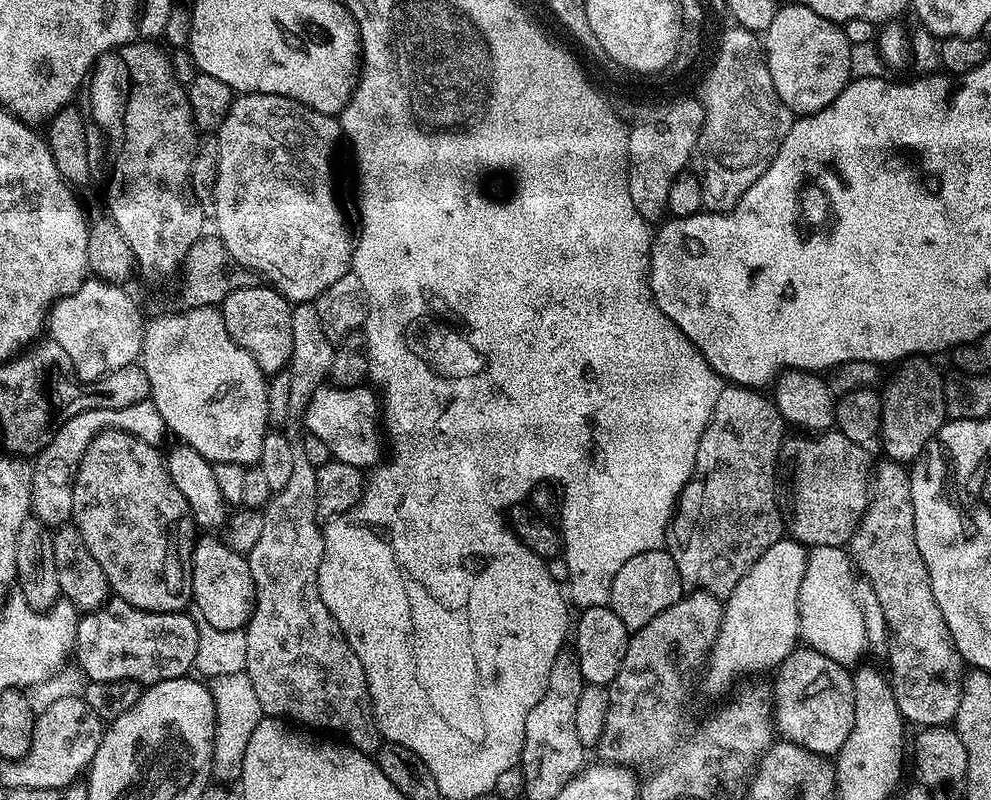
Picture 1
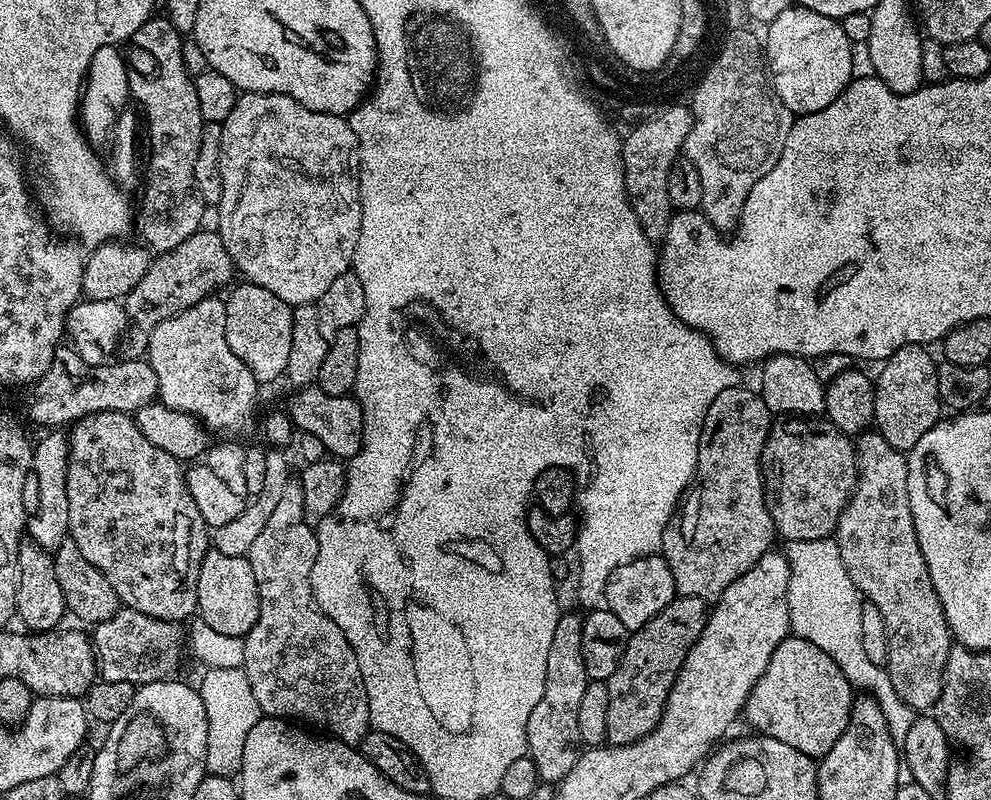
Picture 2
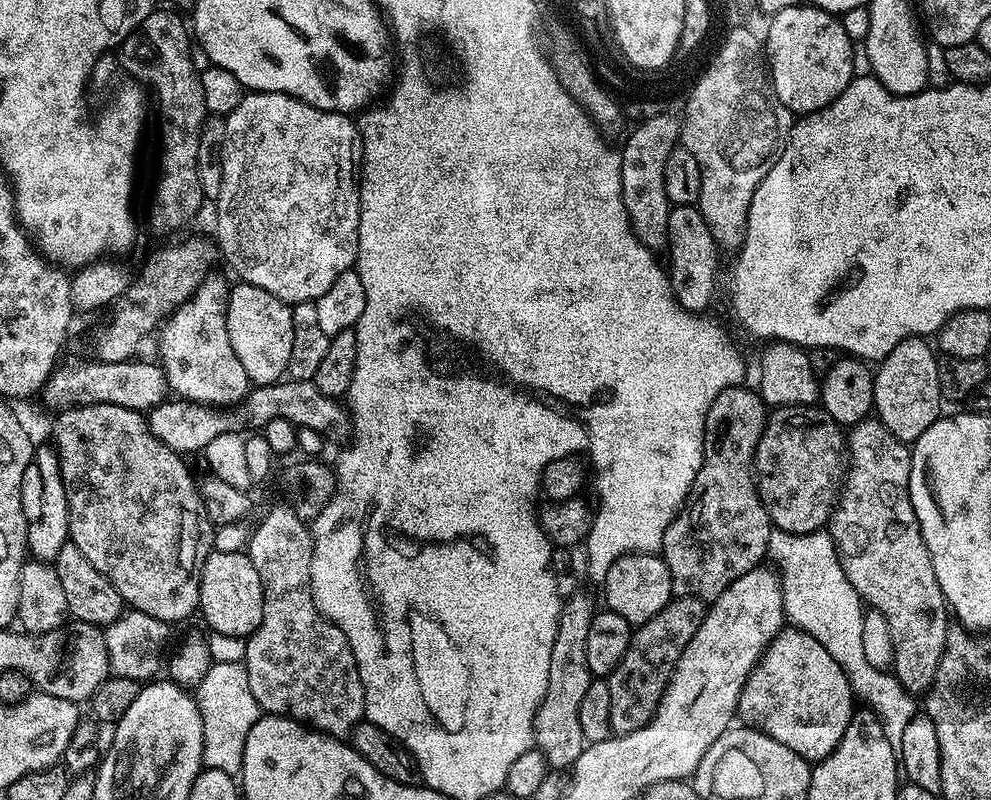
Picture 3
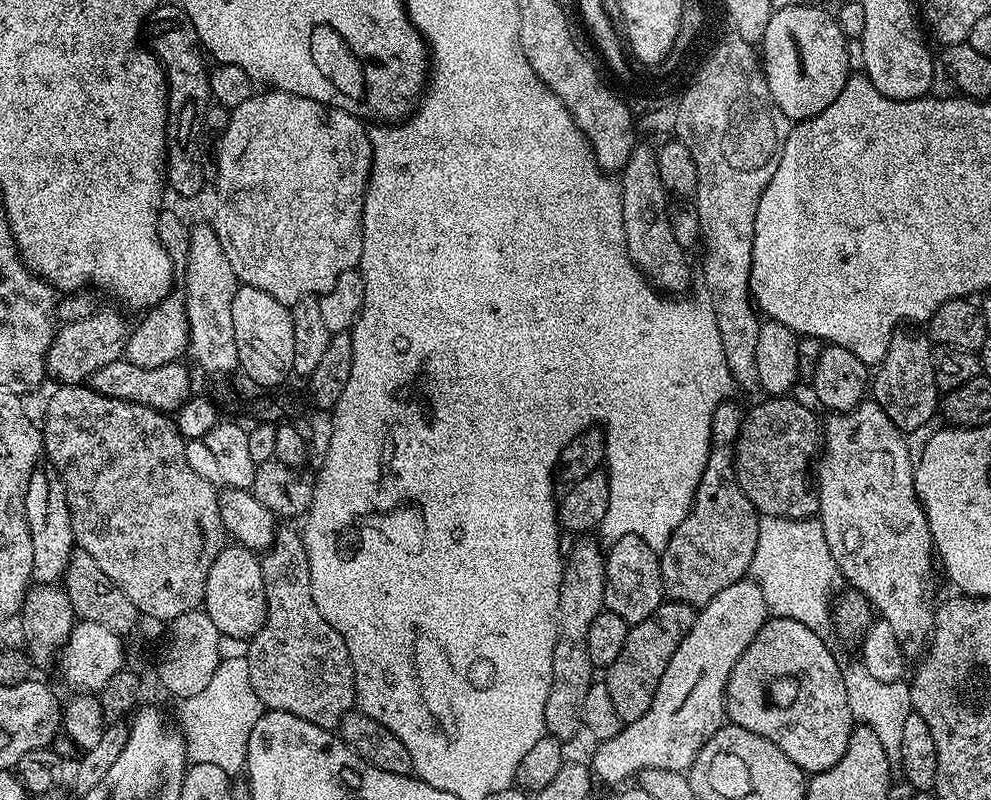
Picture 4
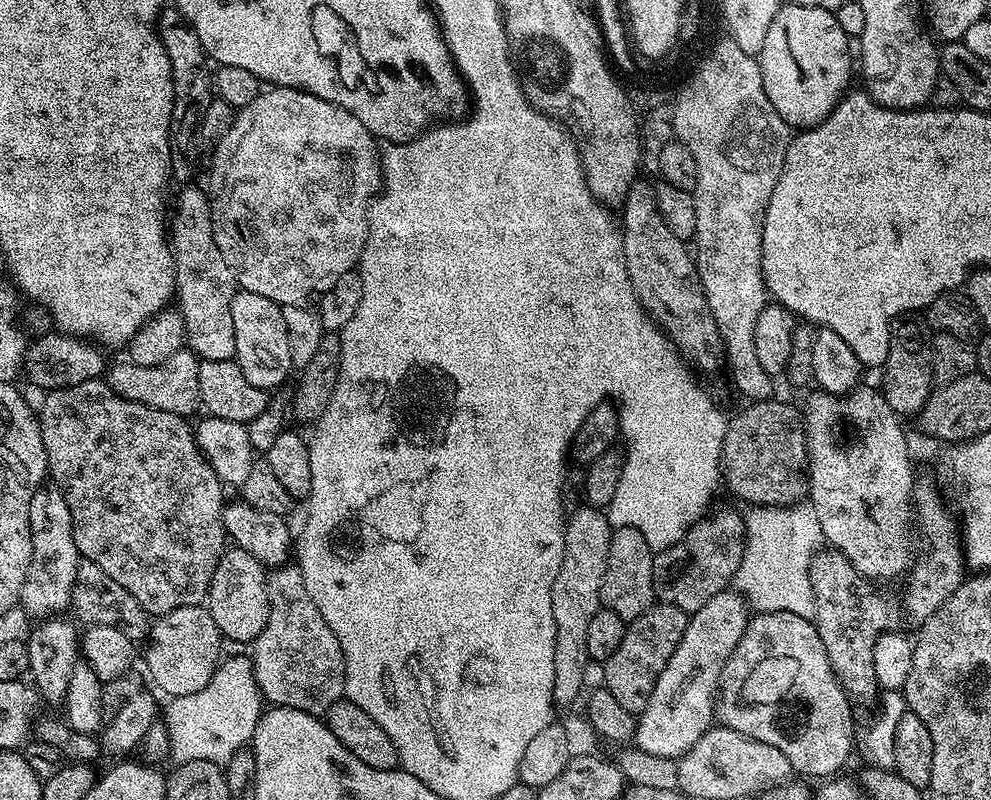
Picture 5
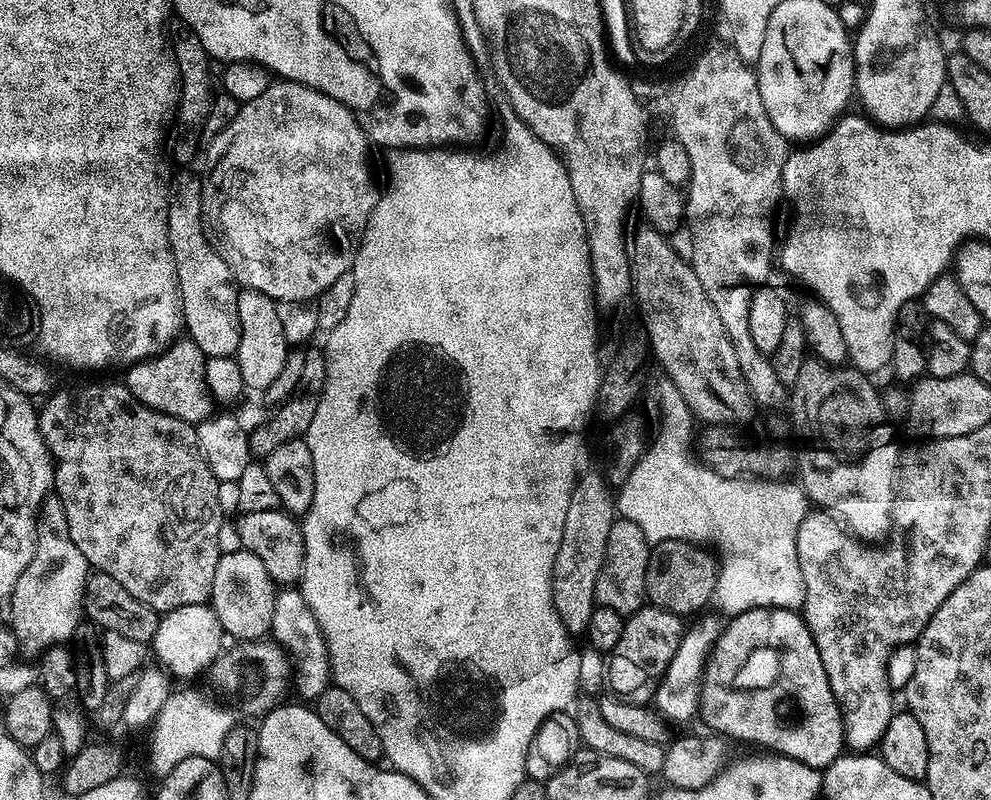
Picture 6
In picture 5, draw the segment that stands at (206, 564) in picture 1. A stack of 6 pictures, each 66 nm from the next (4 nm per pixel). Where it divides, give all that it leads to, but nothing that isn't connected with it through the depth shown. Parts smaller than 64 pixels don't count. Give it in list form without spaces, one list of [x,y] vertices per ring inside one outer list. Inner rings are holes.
[[[232,546],[220,557],[210,582],[206,607],[225,641],[237,640],[245,646],[251,645],[262,634],[270,618],[268,601],[268,572],[258,558],[250,558],[246,550]]]

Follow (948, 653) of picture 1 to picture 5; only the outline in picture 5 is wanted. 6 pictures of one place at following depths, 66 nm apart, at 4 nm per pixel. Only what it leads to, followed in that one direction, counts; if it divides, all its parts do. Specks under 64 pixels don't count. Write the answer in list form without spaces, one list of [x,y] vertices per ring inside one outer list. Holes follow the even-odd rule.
[[[857,386],[847,396],[835,396],[829,392],[813,391],[808,405],[803,405],[804,437],[808,443],[808,491],[807,499],[810,501],[814,514],[822,526],[825,541],[835,551],[841,552],[852,563],[854,570],[858,570],[865,580],[879,582],[879,580],[896,580],[909,571],[913,563],[912,540],[908,537],[908,527],[914,524],[914,483],[912,484],[912,460],[908,457],[908,440],[904,437],[904,428],[901,417],[894,410],[890,410],[890,402],[886,402],[883,391]]]

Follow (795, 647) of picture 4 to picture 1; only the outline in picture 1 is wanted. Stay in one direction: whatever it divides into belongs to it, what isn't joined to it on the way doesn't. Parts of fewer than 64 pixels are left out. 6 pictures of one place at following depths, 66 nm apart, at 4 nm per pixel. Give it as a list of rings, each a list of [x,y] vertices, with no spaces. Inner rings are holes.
[[[797,646],[790,655],[780,663],[779,668],[775,669],[776,685],[770,688],[770,704],[774,709],[774,728],[777,733],[789,744],[799,744],[800,747],[816,752],[820,756],[831,757],[840,751],[842,742],[846,742],[846,738],[850,738],[850,730],[854,726],[854,690],[852,689],[852,672],[845,665],[834,662],[830,658],[826,658],[826,654],[818,654],[818,650],[807,646]]]

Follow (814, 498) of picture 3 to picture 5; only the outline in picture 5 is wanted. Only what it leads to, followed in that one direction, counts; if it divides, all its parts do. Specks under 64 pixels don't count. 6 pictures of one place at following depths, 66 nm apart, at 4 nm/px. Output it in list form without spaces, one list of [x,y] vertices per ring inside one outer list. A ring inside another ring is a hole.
[[[753,400],[730,420],[720,442],[722,480],[748,506],[787,508],[799,504],[808,491],[808,443],[799,407],[784,400]]]

